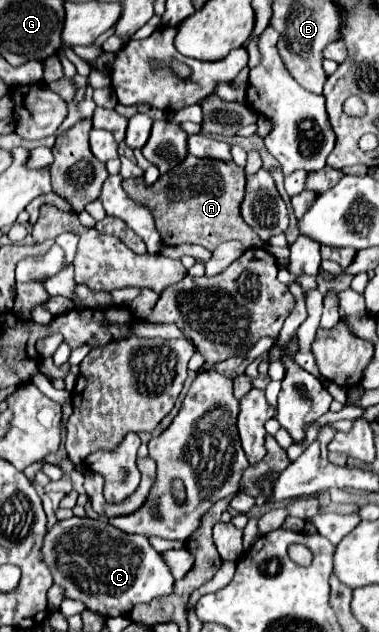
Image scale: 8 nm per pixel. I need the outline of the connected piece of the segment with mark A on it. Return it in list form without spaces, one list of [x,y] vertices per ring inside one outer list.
[[[187,156],[181,164],[161,174],[155,184],[147,186],[139,176],[123,180],[123,188],[133,200],[145,204],[153,212],[157,230],[169,246],[199,244],[211,252],[227,240],[239,240],[245,248],[263,246],[259,236],[241,220],[239,206],[245,192],[245,168],[239,168],[235,162]]]

